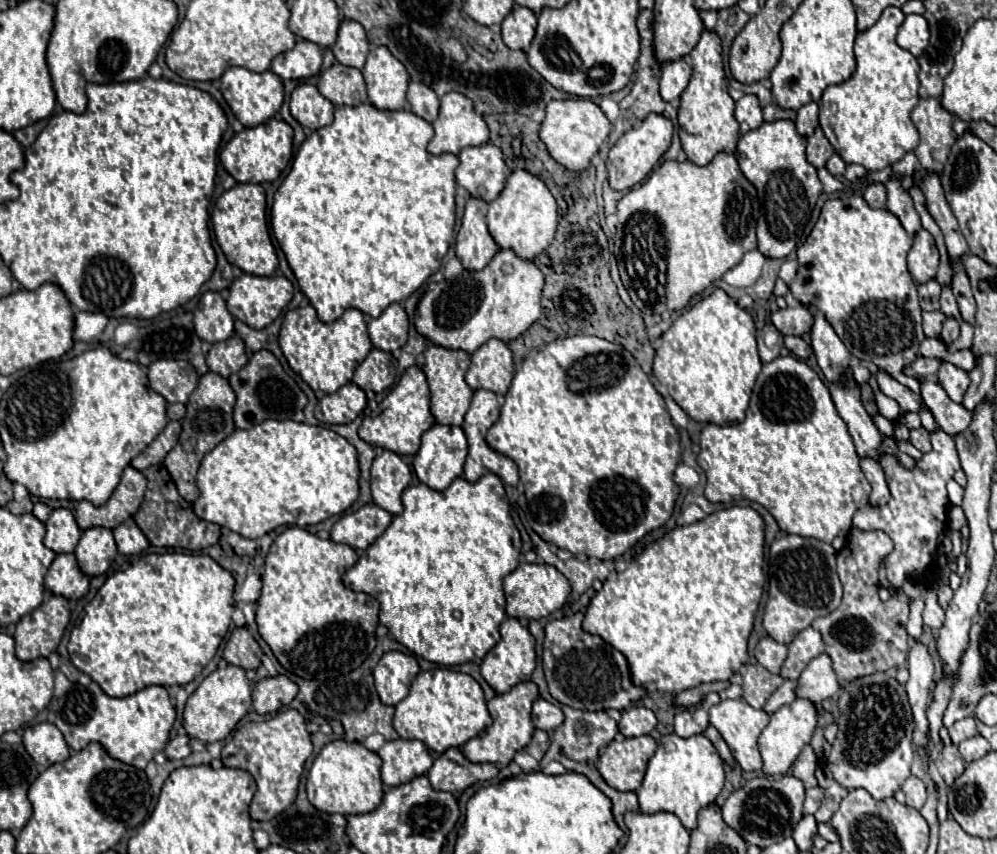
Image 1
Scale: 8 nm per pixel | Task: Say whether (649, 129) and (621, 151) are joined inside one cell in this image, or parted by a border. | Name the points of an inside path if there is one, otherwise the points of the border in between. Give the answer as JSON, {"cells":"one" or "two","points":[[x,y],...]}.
{"cells":"one","points":[[634,138]]}

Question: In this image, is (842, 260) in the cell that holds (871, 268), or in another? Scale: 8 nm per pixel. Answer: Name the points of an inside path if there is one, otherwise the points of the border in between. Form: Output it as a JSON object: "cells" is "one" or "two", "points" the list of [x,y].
{"cells":"one","points":[[855,265]]}

